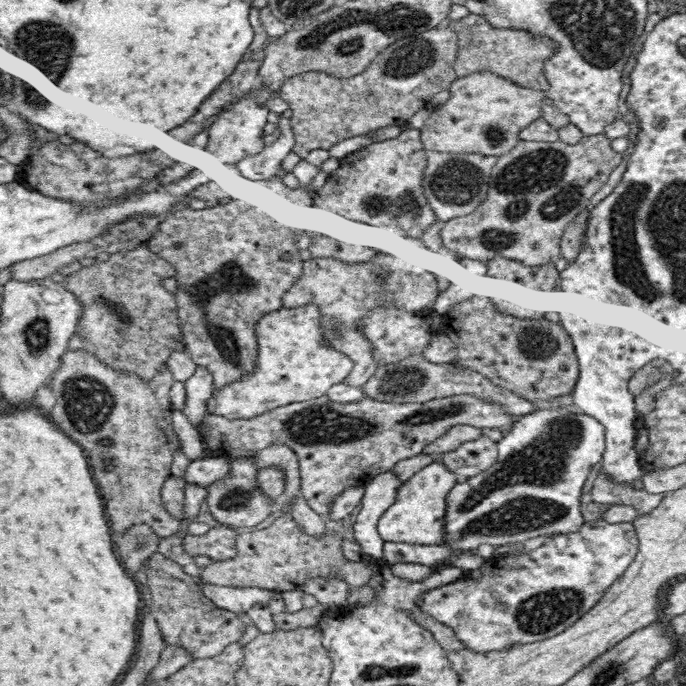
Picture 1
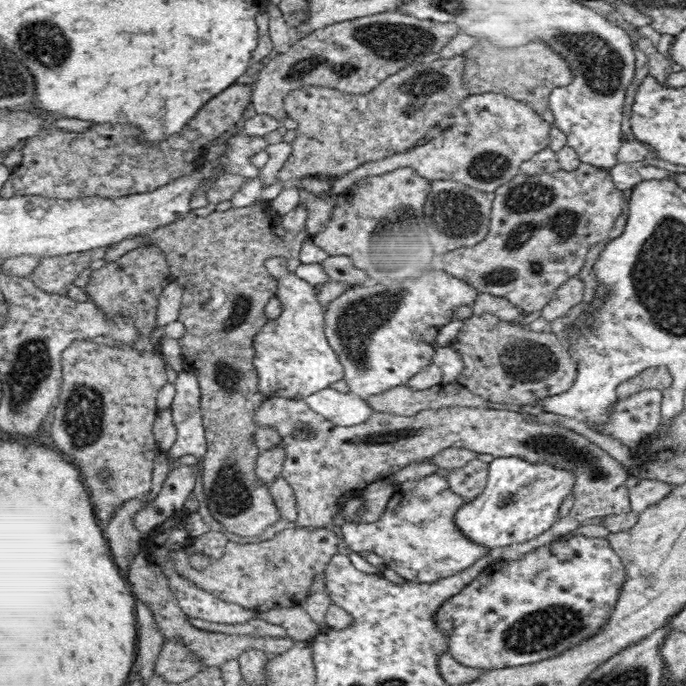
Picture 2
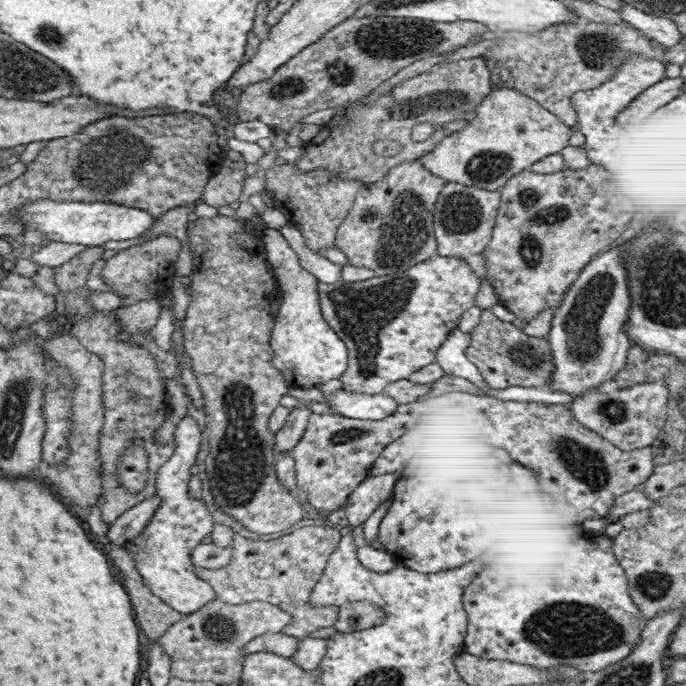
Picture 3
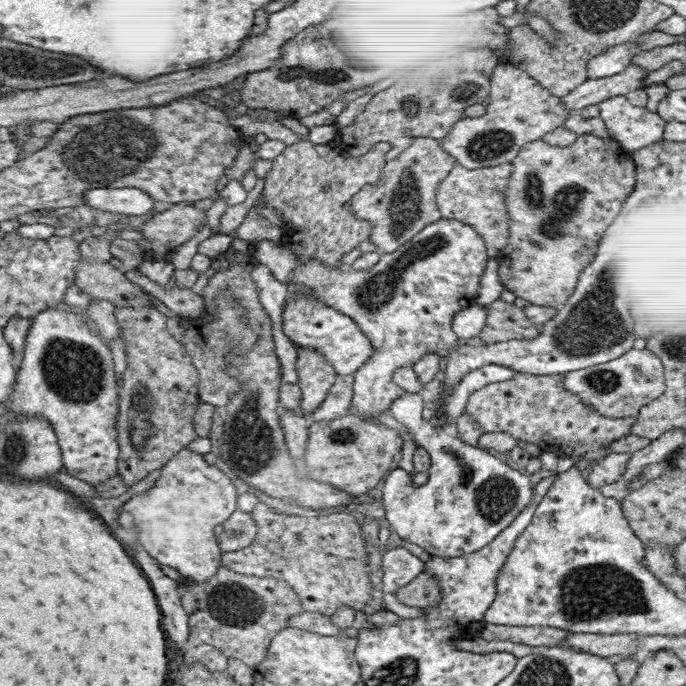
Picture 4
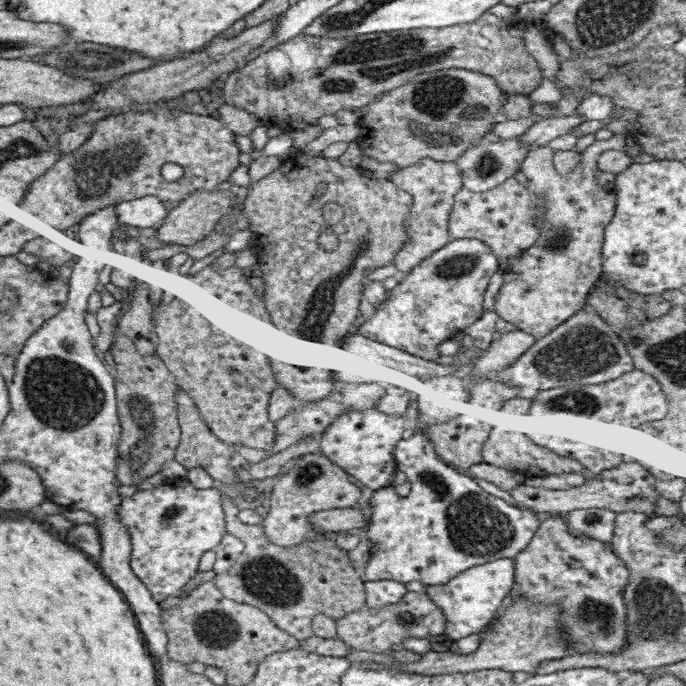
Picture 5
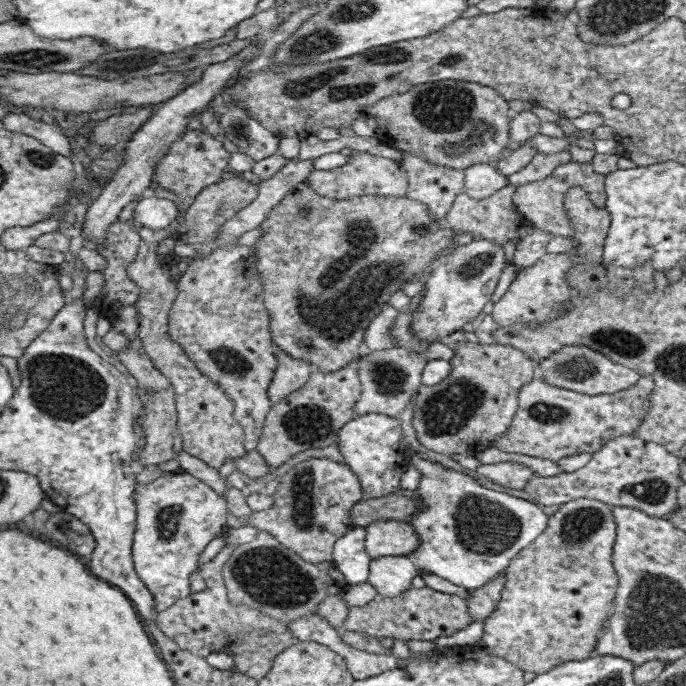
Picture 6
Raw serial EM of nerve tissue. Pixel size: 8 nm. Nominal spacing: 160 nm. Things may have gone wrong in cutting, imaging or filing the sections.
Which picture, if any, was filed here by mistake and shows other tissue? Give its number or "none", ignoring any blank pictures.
none

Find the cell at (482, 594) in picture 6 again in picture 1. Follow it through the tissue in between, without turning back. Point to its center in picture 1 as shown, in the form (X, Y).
(389, 680)

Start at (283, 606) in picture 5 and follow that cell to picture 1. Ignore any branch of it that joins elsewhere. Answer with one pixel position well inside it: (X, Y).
(281, 559)

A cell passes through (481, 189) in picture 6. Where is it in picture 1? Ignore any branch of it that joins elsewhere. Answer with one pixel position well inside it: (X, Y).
(487, 111)

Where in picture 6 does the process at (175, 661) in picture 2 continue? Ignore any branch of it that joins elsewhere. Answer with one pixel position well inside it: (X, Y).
(207, 619)

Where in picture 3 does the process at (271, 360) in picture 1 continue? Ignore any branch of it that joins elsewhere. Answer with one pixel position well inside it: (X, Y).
(310, 354)

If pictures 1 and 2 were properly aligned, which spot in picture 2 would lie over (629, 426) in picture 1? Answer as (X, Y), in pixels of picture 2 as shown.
(619, 440)

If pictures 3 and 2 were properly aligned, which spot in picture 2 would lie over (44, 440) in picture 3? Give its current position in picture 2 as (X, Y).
(54, 427)

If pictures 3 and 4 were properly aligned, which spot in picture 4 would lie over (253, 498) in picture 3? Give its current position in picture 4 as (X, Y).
(265, 482)

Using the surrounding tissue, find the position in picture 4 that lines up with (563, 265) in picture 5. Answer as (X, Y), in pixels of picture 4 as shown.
(569, 248)

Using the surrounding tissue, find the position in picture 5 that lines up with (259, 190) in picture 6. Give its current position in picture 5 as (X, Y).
(262, 182)

